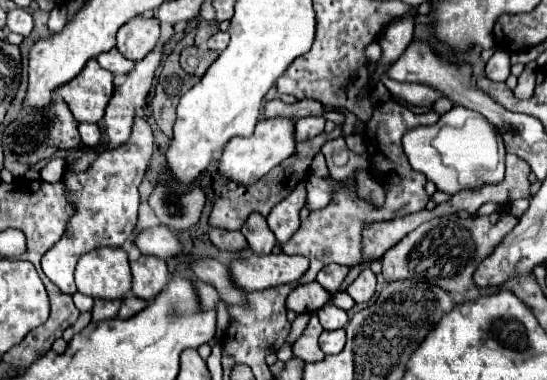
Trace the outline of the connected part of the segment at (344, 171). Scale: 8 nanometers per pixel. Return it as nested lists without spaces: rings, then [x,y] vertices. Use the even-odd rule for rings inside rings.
[[[335,138],[323,144],[321,148],[327,166],[329,166],[329,174],[335,180],[345,180],[351,174],[355,174],[361,168],[369,168],[369,158],[367,154],[355,154],[347,148],[343,138]]]

